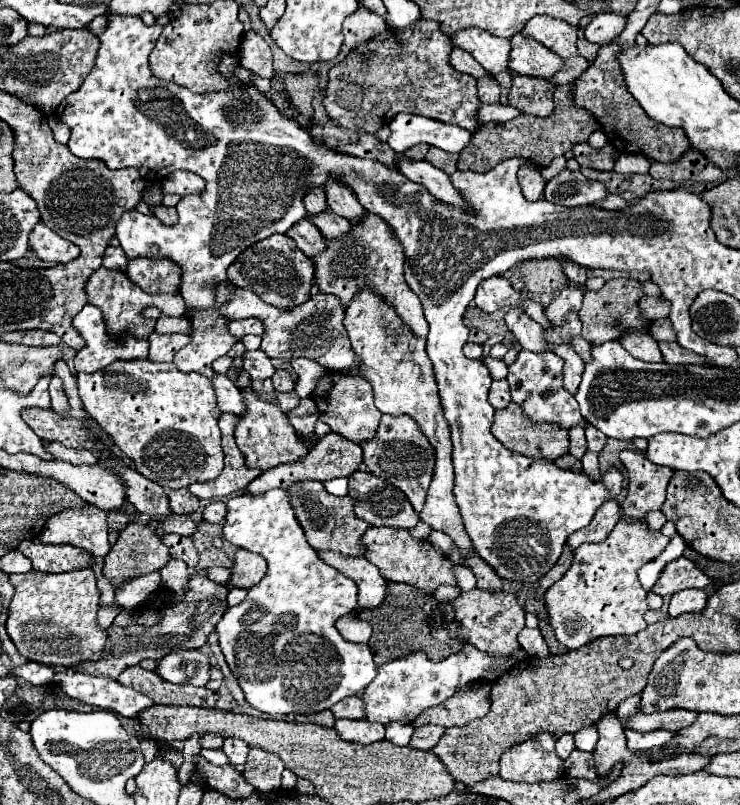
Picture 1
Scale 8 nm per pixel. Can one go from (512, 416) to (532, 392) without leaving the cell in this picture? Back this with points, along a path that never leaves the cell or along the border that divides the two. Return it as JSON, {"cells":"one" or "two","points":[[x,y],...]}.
{"cells":"two","points":[[511,401],[514,404],[520,405],[524,416],[532,424],[550,423],[555,427],[568,431]]}

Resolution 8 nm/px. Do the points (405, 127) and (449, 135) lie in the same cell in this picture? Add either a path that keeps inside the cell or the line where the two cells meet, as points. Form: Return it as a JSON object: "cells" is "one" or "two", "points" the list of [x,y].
{"cells":"one","points":[[427,128]]}

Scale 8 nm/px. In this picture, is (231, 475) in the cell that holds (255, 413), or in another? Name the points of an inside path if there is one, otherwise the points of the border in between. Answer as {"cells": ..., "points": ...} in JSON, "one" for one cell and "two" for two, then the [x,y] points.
{"cells":"two","points":[[239,415],[238,423],[234,428],[236,446],[238,446],[243,454],[246,468],[261,472]]}

